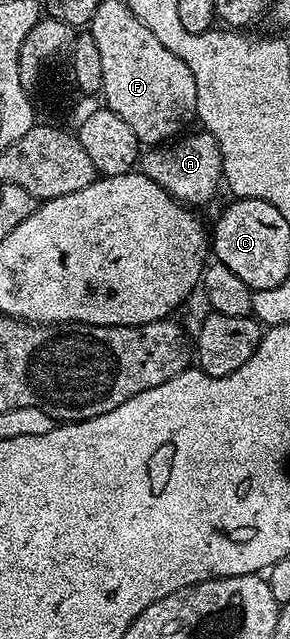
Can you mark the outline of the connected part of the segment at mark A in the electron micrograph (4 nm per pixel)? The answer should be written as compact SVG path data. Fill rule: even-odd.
M198 131L184 134L171 142L148 148L140 156L139 169L153 182L159 183L172 197L182 204L198 207L207 202L223 179L222 153L218 141L210 133Z

